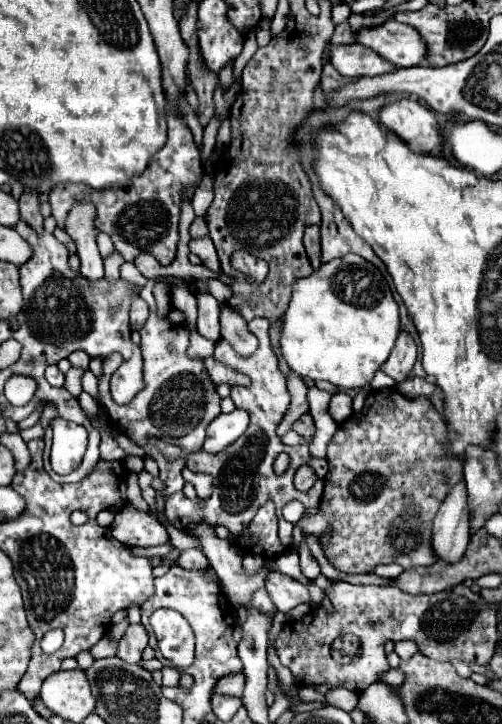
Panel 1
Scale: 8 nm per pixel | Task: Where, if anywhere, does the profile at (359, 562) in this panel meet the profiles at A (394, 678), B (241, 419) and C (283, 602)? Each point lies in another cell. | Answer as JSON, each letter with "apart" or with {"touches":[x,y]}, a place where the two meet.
{"A":"apart","B":"apart","C":"apart"}

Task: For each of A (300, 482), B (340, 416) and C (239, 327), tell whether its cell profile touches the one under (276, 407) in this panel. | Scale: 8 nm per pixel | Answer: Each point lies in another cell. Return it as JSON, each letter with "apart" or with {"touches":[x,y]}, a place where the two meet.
{"A":{"touches":[294,485]},"B":"apart","C":{"touches":[236,351]}}

